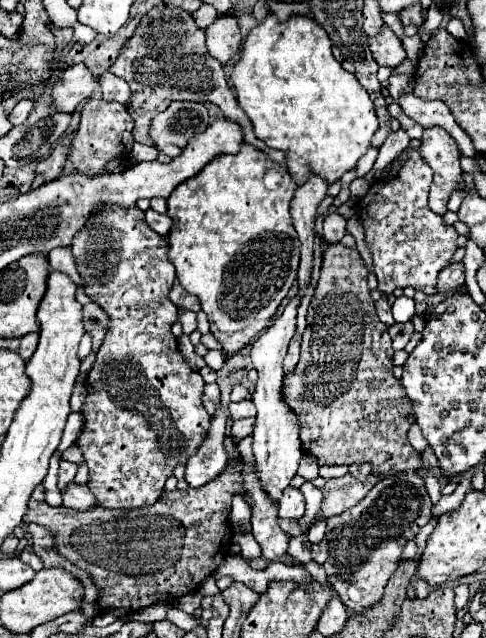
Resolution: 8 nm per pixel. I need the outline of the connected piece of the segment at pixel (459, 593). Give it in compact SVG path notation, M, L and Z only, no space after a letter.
M459 584L455 588L455 610L457 612L463 610L467 606L467 602L469 602L469 586L467 584Z

